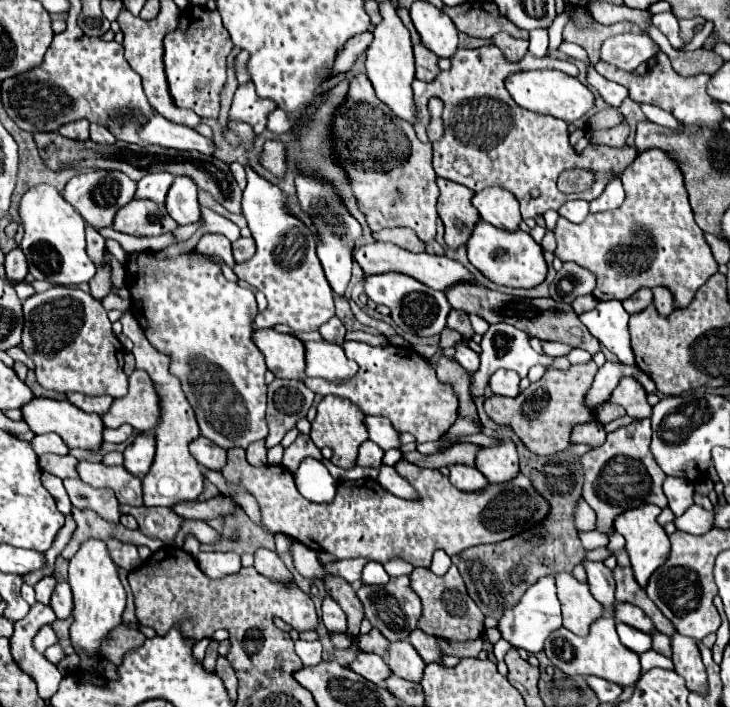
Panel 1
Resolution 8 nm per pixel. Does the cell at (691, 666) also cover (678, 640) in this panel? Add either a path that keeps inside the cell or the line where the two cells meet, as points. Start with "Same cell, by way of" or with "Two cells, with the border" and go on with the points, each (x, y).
Same cell, by way of (683, 654)

